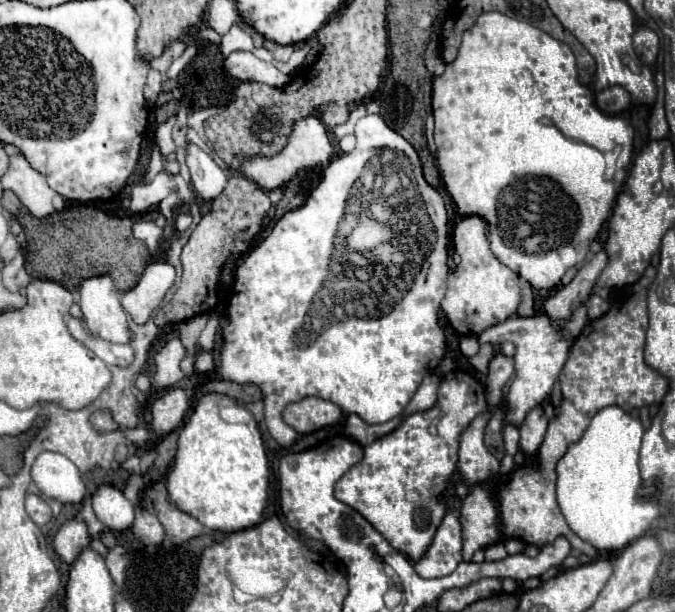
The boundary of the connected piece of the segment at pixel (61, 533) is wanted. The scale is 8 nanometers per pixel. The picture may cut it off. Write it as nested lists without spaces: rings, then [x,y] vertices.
[[[76,518],[64,522],[54,536],[54,550],[68,564],[72,564],[78,558],[78,554],[84,548],[88,548],[88,544],[90,544],[88,526],[86,522]]]

